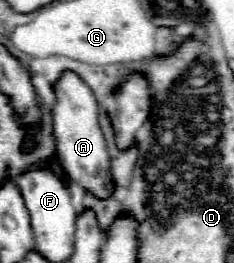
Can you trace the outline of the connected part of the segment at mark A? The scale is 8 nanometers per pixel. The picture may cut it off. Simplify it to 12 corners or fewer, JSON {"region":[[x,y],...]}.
{"region":[[74,72],[52,114],[66,176],[96,198],[114,184],[98,104]]}

